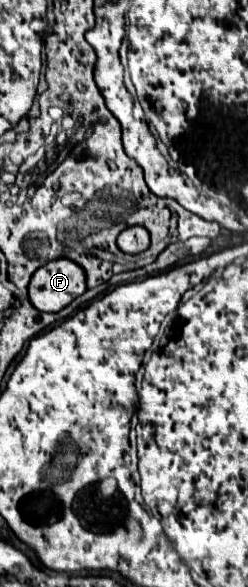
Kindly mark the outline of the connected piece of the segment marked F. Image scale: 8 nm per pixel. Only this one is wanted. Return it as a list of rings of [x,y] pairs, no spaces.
[[[67,258],[41,266],[29,282],[29,302],[39,312],[59,312],[85,292],[85,272]]]

